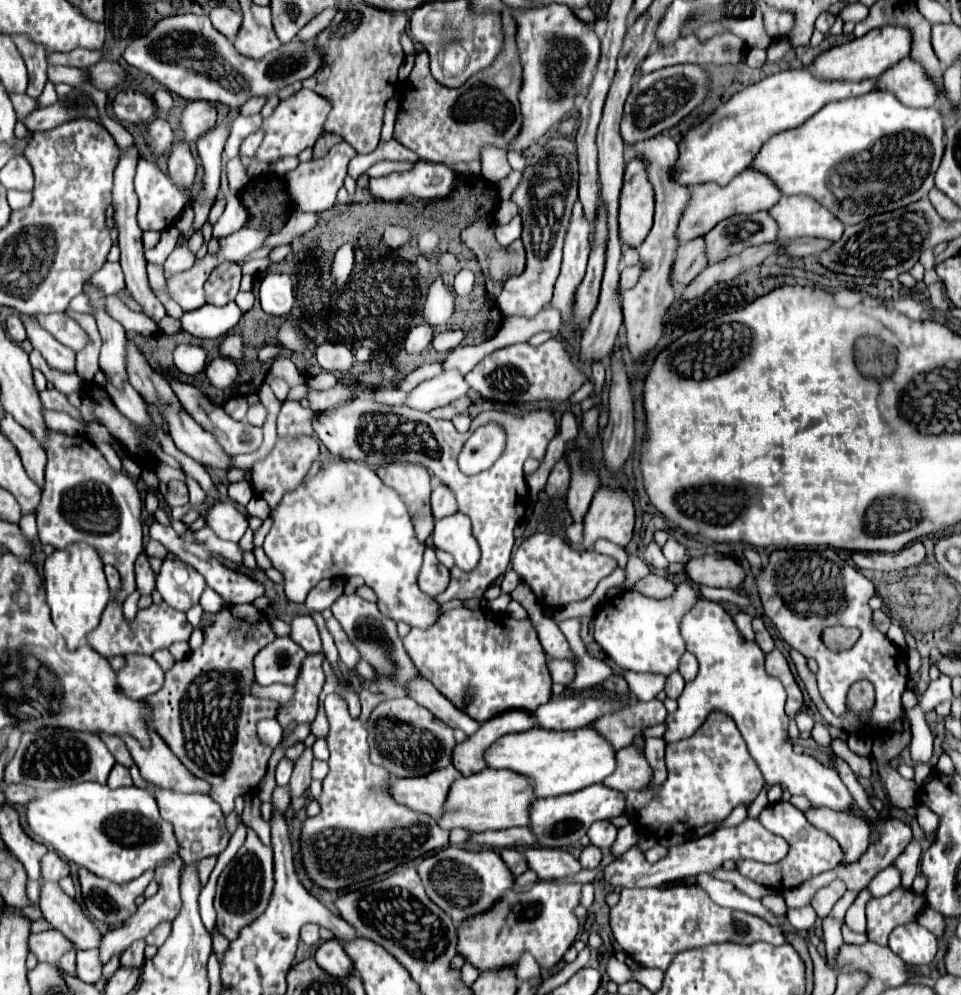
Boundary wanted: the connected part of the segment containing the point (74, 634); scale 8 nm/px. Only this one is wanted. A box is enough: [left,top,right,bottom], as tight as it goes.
[43,543,109,649]

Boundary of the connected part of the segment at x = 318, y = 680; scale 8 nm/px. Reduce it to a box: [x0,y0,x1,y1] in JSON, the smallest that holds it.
[277,655,325,727]

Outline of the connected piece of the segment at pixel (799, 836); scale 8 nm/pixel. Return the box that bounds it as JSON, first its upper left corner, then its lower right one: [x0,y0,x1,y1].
[737,801,843,889]

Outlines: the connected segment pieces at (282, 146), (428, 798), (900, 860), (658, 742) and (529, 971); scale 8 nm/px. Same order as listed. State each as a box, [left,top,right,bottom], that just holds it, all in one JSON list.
[[255,89,331,161],[389,765,461,817],[891,839,921,887],[645,739,667,781],[517,951,541,979]]

